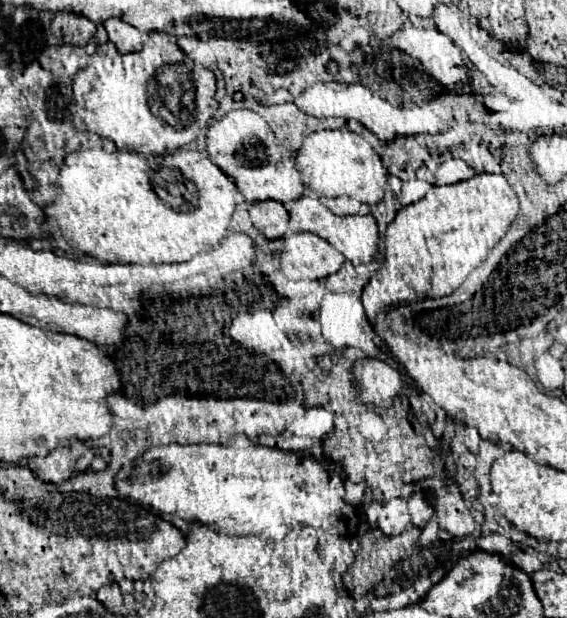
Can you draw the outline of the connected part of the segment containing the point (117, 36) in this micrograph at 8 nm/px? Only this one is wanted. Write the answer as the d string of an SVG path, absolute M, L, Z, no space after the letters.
M119 18L105 20L103 28L107 30L109 42L113 42L117 46L117 52L121 52L121 54L139 50L143 46L143 42L145 42L145 32L129 26L127 22L123 22Z

